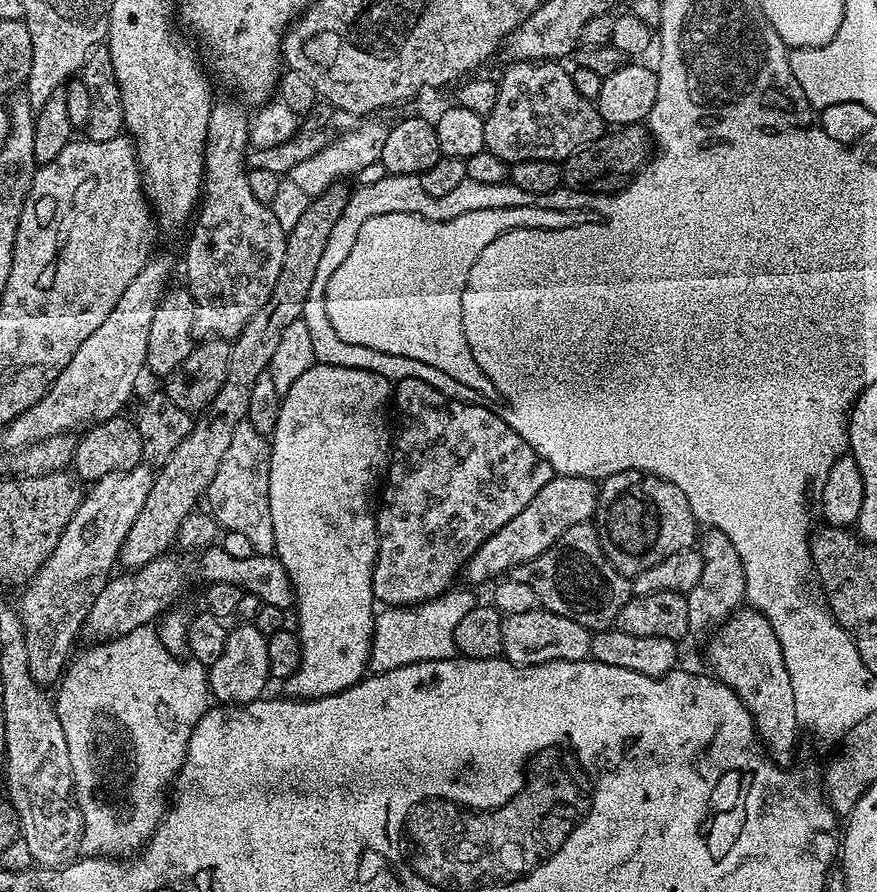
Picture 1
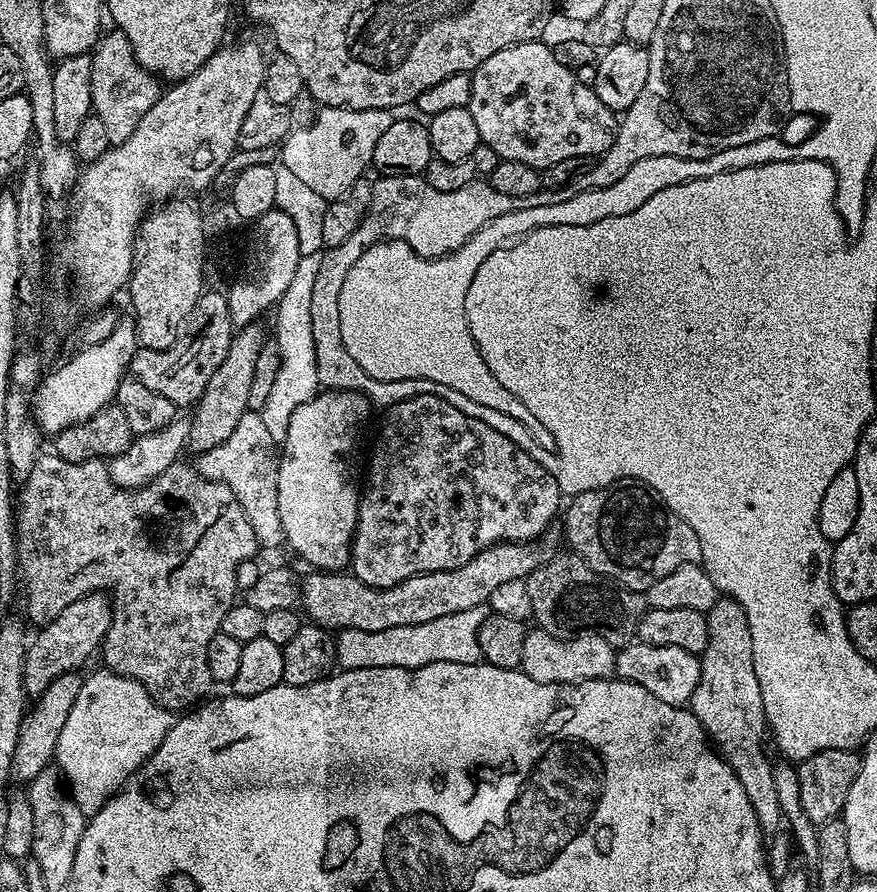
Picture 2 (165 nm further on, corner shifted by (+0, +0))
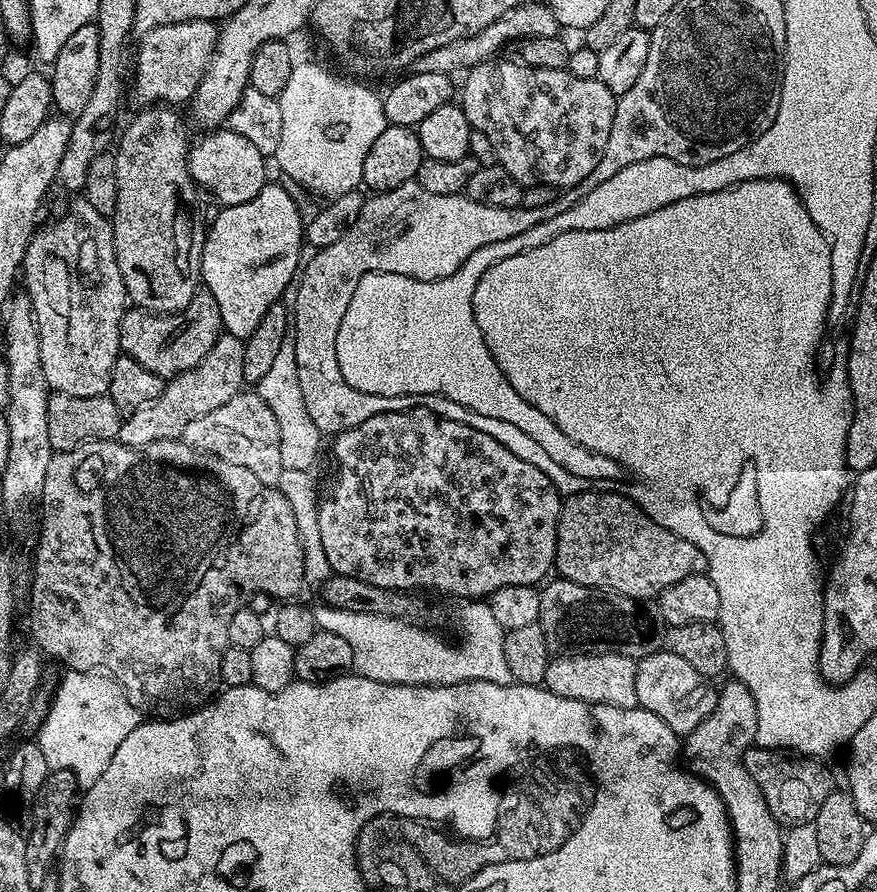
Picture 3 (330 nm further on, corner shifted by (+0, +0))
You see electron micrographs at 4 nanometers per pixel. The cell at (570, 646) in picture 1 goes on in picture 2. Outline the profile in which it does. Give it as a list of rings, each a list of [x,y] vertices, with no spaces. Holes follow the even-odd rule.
[[[533,627],[526,634],[526,642],[522,642],[519,671],[534,678],[534,682],[543,684],[576,684],[580,680],[607,680],[616,671],[616,653],[617,649],[613,648],[610,642],[606,642],[606,638],[598,638],[598,634],[577,632],[575,636],[565,638],[551,636],[549,632]]]

